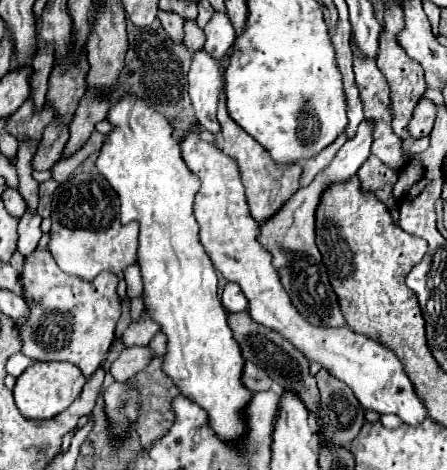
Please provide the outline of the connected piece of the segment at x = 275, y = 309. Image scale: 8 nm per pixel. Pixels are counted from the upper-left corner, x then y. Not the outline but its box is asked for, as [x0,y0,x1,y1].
[180,125,426,425]

